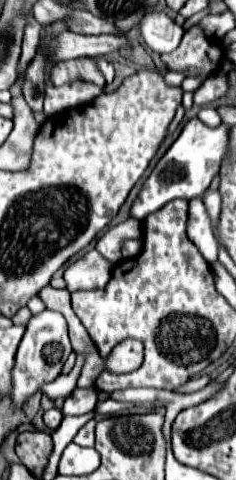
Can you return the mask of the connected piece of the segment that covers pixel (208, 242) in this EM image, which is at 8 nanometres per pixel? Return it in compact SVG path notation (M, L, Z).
M202 197L190 201L190 217L188 217L188 237L200 249L204 259L212 265L218 261L218 243L212 235L210 217Z

